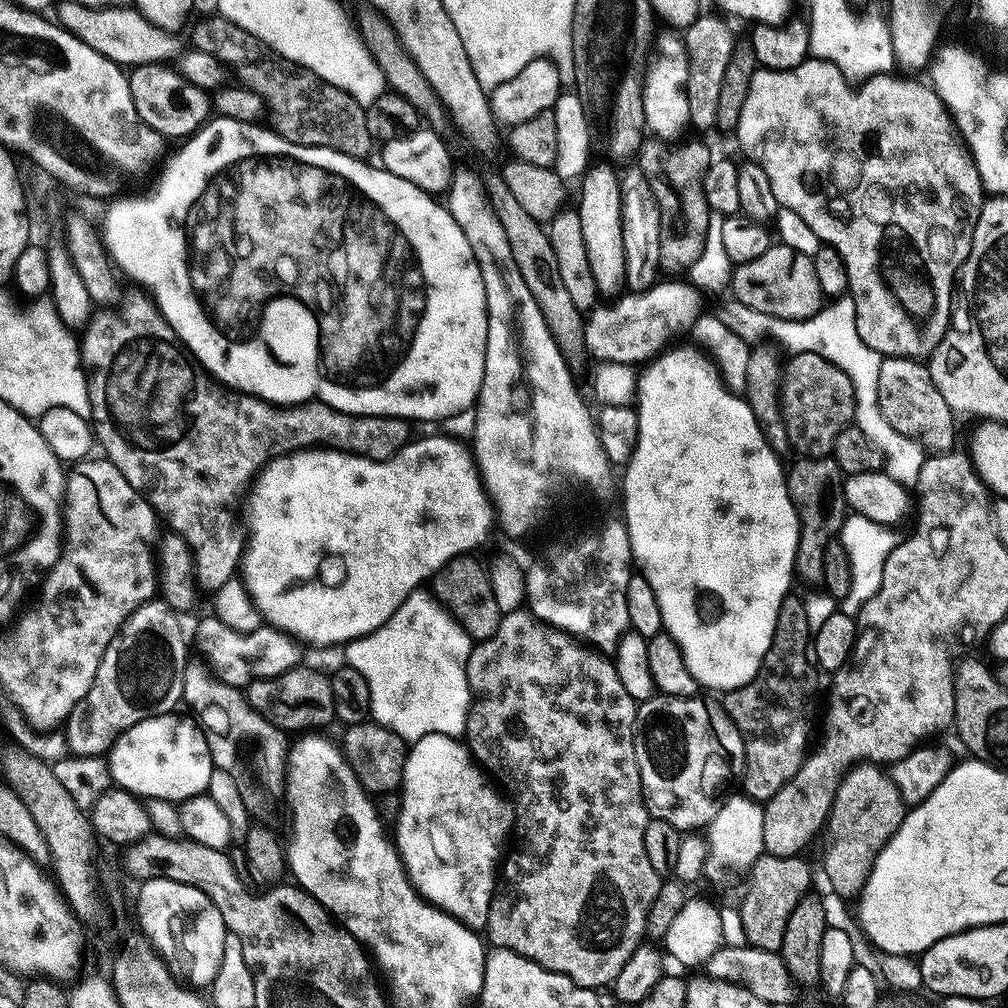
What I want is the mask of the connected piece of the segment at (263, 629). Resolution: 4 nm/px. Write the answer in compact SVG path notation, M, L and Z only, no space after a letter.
M208 614L197 626L196 644L205 662L212 667L211 675L221 683L241 690L247 689L254 680L269 680L301 663L300 652L296 649L297 641L288 633L271 626L261 626L255 632L239 634L227 628L212 614Z

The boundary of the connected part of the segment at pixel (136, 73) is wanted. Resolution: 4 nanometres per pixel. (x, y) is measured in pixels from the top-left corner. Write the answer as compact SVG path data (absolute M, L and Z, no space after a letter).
M138 64L127 73L130 98L134 98L134 110L146 126L165 138L193 135L209 119L208 96L203 88L194 86L173 67L159 64Z

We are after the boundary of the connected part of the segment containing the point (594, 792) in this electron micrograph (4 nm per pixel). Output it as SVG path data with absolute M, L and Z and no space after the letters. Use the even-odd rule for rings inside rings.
M505 611L500 617L496 633L479 641L468 656L468 687L475 699L471 701L468 721L464 724L466 747L489 773L492 771L504 783L503 791L514 805L514 840L516 836L516 845L513 846L508 861L506 856L502 864L502 880L505 880L505 884L501 883L498 890L492 893L486 940L492 948L505 948L533 960L535 964L541 964L546 970L561 972L583 988L600 990L603 984L611 985L615 981L634 950L641 947L643 940L640 939L645 939L648 926L648 911L654 898L658 898L662 883L661 873L656 872L654 866L650 866L650 858L646 858L646 826L650 819L650 808L646 803L644 788L640 785L636 757L638 701L626 694L626 686L622 686L622 678L618 678L615 663L609 657L607 660L602 653L579 644L580 640L575 635L541 618L535 612L523 611Z

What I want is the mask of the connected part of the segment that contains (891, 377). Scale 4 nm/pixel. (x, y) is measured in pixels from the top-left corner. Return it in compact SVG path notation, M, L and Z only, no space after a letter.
M889 356L881 359L878 374L878 402L884 417L898 434L917 440L921 448L932 454L951 453L956 440L956 424L952 408L942 398L938 386L930 378L927 367L919 359Z

